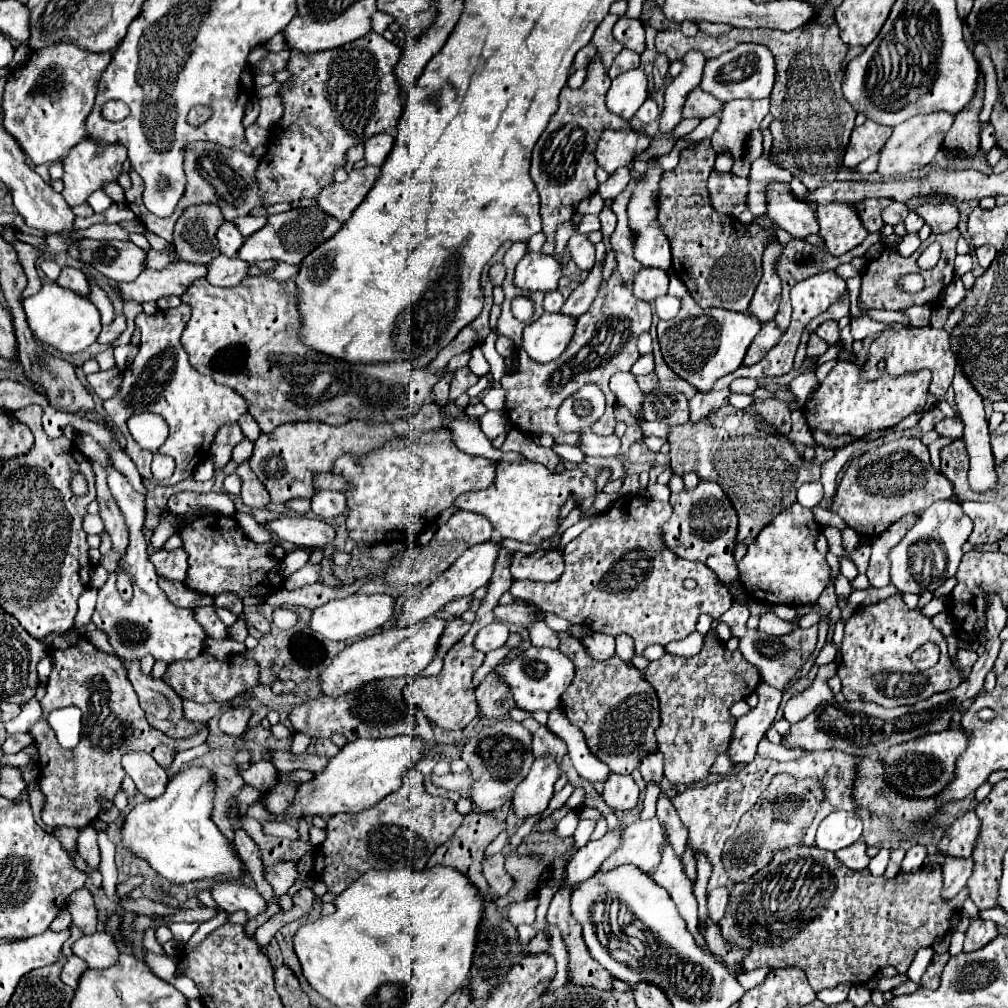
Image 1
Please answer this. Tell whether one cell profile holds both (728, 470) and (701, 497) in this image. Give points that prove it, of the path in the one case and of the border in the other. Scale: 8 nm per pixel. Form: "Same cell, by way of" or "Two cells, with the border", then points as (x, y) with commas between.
Two cells, with the border (701, 481), (719, 484), (726, 493), (726, 496), (731, 500), (732, 506), (735, 507), (738, 515), (736, 545)

